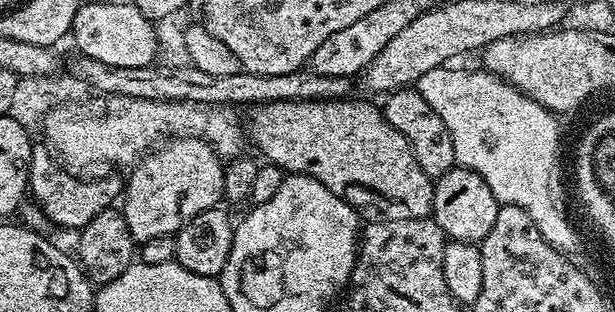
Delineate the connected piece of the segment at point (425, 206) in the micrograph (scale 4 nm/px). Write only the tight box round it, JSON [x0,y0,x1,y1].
[242,100,434,221]

